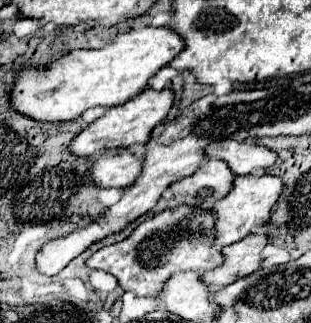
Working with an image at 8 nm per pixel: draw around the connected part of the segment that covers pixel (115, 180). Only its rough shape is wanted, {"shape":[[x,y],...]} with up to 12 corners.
{"shape":[[113,148],[95,158],[91,180],[101,188],[129,186],[143,156]]}

